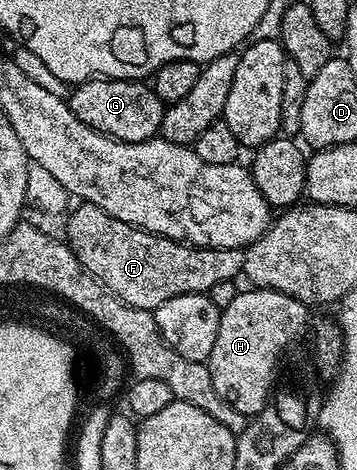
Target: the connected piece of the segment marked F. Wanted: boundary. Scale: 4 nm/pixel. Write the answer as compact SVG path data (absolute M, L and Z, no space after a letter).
M77 202L67 212L68 224L64 231L68 248L78 257L80 264L89 271L95 279L102 281L106 289L110 289L122 302L131 307L155 312L162 301L170 301L170 297L183 295L202 295L218 285L218 281L236 279L244 270L244 251L238 247L193 247L187 243L179 243L177 239L168 239L165 235L155 235L143 231L140 227L130 225L126 221L118 221L110 217L98 205Z

